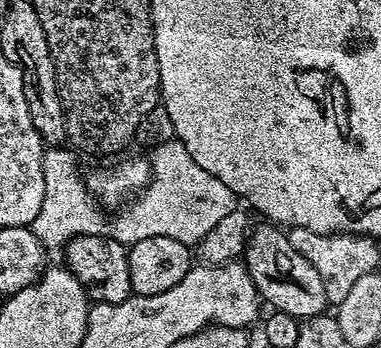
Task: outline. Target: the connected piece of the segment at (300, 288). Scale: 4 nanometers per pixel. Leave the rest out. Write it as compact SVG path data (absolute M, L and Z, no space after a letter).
M277 225L262 226L266 227L255 226L247 235L246 250L244 252L244 262L258 290L259 300L265 306L267 303L267 308L280 313L288 313L300 321L323 314L328 307L326 294L324 293L324 281L320 281L320 273L316 273L316 269L312 269L312 261L308 261L308 257L304 257L296 249L292 249L289 234L283 228Z

